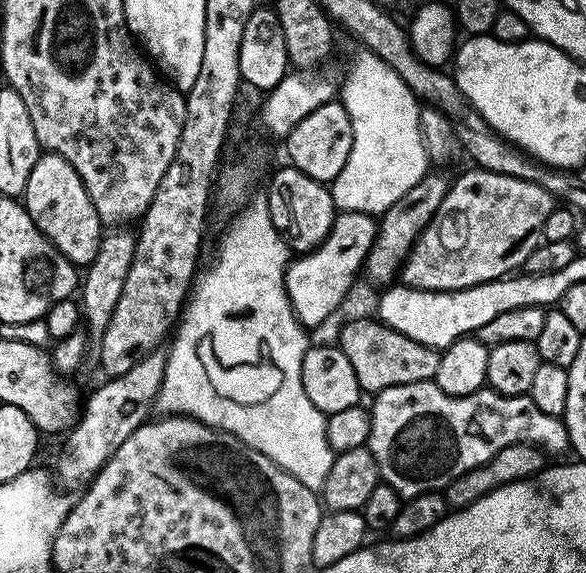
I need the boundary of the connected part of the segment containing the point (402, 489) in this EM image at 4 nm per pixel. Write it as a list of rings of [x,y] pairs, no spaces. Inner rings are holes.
[[[430,381],[419,382],[418,384],[402,384],[401,386],[395,386],[394,388],[380,390],[374,395],[371,401],[370,432],[368,433],[368,441],[366,443],[368,451],[374,456],[374,464],[378,464],[381,483],[389,485],[390,488],[404,500],[413,498],[419,494],[430,494],[443,491],[444,487],[450,485],[454,480],[458,480],[458,476],[462,476],[466,472],[470,472],[479,466],[484,466],[494,457],[494,455],[498,452],[502,452],[502,448],[510,448],[511,446],[519,446],[521,444],[535,444],[548,456],[560,454],[563,450],[567,451],[569,449],[568,429],[566,428],[563,417],[555,418],[554,416],[546,416],[546,412],[539,410],[538,404],[534,404],[534,400],[529,398],[527,394],[506,396],[491,388],[481,388],[466,396],[450,396],[446,392],[442,392],[442,388],[438,388],[435,381]]]

